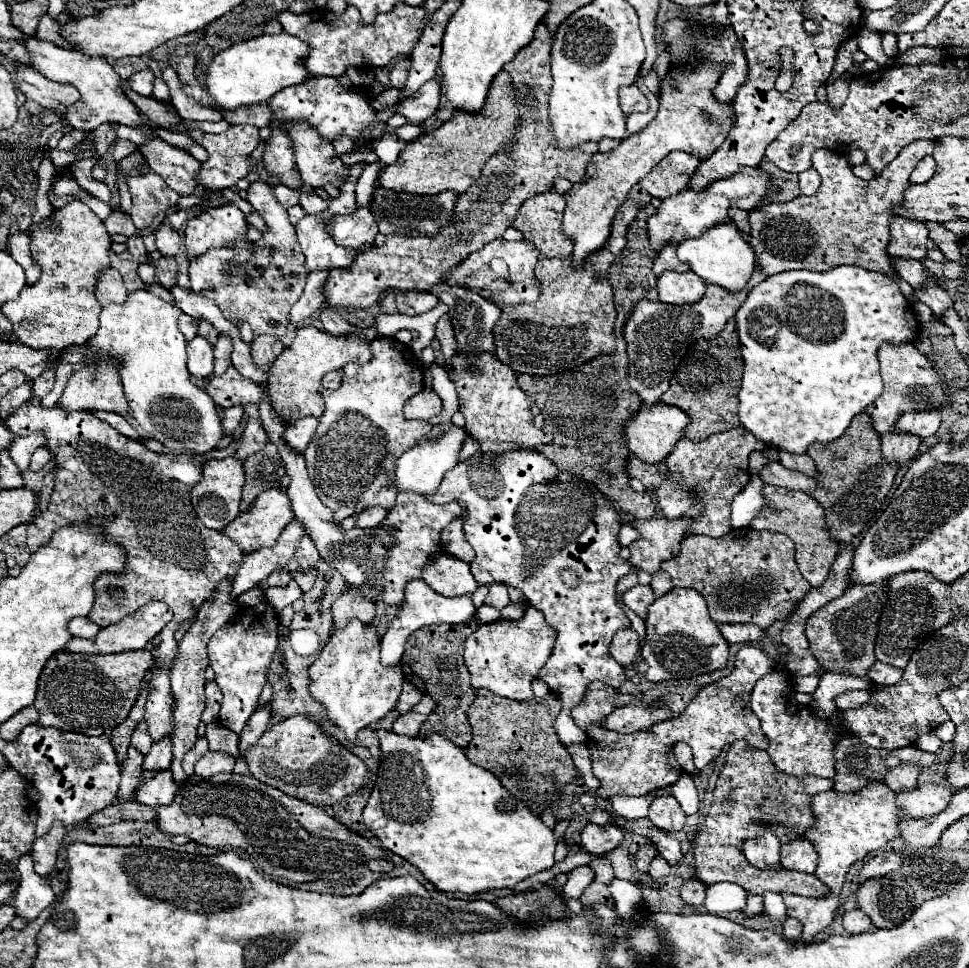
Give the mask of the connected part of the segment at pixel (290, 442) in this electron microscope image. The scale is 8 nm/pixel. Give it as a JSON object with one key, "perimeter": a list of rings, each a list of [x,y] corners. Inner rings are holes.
{"perimeter":[[[317,418],[297,420],[295,424],[287,426],[287,430],[283,432],[283,440],[291,450],[295,450],[295,454],[303,454],[315,428],[317,428]]]}

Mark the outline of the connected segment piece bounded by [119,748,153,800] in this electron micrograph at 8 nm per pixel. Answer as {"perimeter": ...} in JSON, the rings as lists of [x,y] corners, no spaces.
{"perimeter":[[[129,748],[127,760],[121,766],[121,784],[119,784],[119,798],[123,800],[133,800],[133,794],[139,786],[141,778],[149,778],[153,776],[153,772],[143,770],[141,766],[143,762],[143,754],[137,748]]]}

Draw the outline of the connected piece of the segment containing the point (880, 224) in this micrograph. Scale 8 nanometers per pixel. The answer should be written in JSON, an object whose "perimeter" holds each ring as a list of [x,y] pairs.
{"perimeter":[[[917,140],[901,150],[901,154],[877,178],[859,180],[851,172],[851,164],[843,154],[833,150],[815,150],[813,168],[821,176],[821,186],[813,196],[799,196],[791,202],[765,204],[749,212],[749,246],[753,248],[761,270],[767,276],[785,270],[831,270],[841,264],[861,266],[897,276],[887,254],[891,238],[891,220],[909,186],[909,176],[917,162],[933,152],[933,140]]]}

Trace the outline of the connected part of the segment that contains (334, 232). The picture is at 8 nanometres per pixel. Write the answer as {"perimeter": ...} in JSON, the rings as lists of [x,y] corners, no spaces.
{"perimeter":[[[357,208],[347,216],[333,216],[327,226],[331,238],[345,248],[361,248],[371,244],[377,236],[377,224],[369,208]]]}

